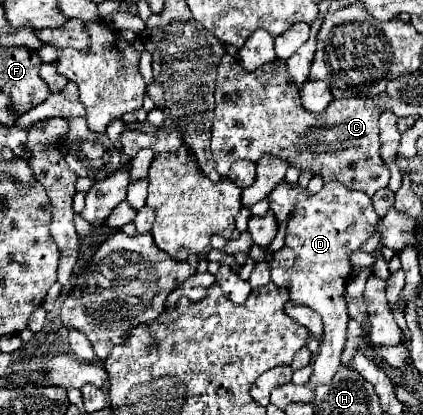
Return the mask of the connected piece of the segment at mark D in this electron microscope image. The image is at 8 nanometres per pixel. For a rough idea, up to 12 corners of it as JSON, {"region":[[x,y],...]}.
{"region":[[285,181],[271,281],[323,317],[311,389],[333,379],[349,323],[349,253],[377,229],[371,197]]}

